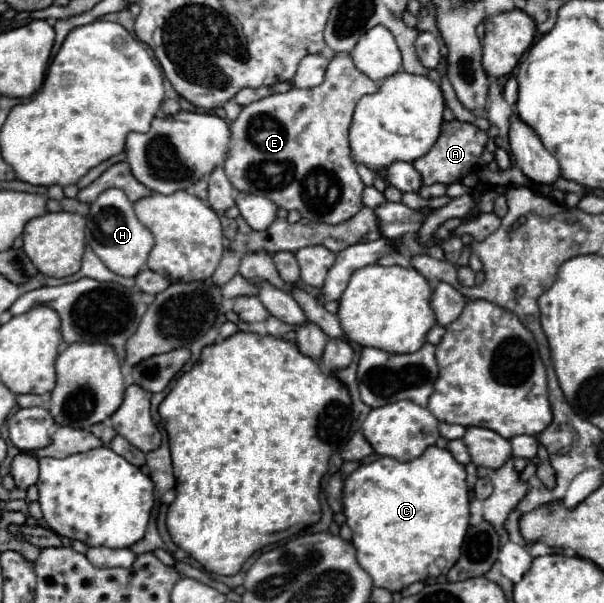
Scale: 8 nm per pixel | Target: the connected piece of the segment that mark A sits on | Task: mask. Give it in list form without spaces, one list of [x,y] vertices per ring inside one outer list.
[[[458,119],[444,121],[442,123],[442,133],[440,133],[438,141],[434,143],[434,147],[426,155],[416,159],[412,165],[420,173],[424,185],[434,185],[434,183],[452,185],[452,183],[458,183],[462,177],[466,177],[478,165],[486,143],[488,143],[488,133],[478,129],[476,125],[462,123]]]

